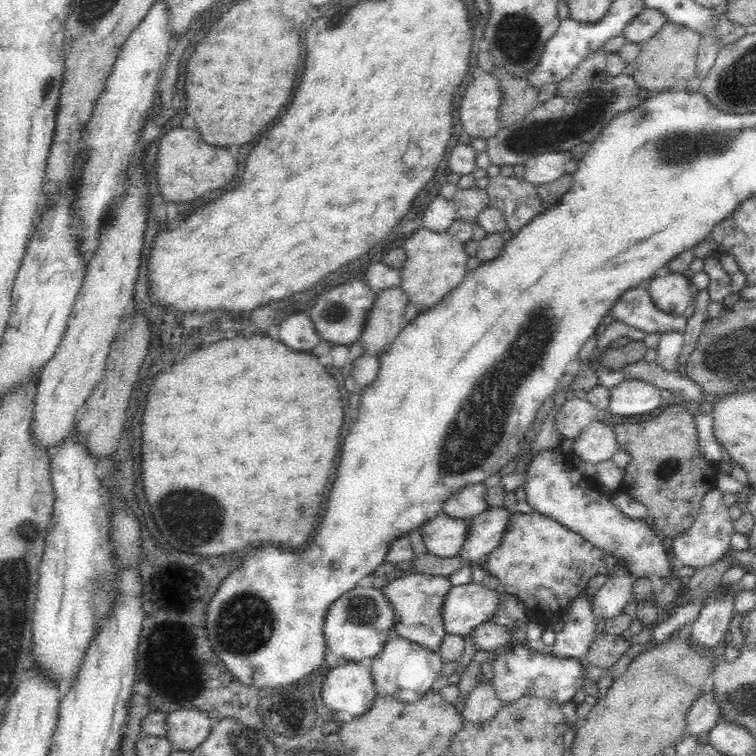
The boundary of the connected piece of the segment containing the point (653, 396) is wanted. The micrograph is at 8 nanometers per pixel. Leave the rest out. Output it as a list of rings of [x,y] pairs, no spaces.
[[[626,378],[610,388],[610,404],[606,412],[616,416],[642,416],[662,406],[660,389],[642,379]]]

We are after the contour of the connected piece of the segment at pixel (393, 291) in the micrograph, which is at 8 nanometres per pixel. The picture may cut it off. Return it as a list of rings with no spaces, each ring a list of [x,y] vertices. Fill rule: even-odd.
[[[399,286],[378,292],[360,338],[366,353],[378,357],[394,344],[402,328],[409,323],[404,319],[408,303],[408,295]]]

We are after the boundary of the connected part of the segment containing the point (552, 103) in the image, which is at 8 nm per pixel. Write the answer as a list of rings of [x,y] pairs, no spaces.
[[[620,74],[610,76],[596,84],[586,87],[577,97],[560,97],[554,93],[552,98],[541,102],[526,118],[501,128],[494,136],[487,139],[488,154],[492,165],[514,166],[525,163],[530,157],[547,152],[569,152],[582,142],[592,144],[602,128],[618,114],[632,110],[640,104],[637,85],[633,76]]]

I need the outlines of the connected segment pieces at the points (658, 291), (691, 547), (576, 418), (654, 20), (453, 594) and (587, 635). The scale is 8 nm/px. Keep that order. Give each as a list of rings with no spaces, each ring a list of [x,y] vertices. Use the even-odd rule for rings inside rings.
[[[663,271],[648,280],[649,294],[658,308],[672,314],[683,315],[688,305],[694,301],[696,291],[691,286],[688,273],[672,273]]]
[[[718,488],[710,491],[702,502],[697,522],[694,522],[689,530],[673,539],[672,548],[679,565],[694,568],[711,566],[721,560],[724,554],[732,548],[730,537],[734,533],[734,522],[729,516],[729,508],[726,507],[722,497],[723,493]]]
[[[568,395],[561,407],[556,408],[556,433],[566,439],[575,439],[584,432],[584,429],[596,421],[597,408],[588,399]]]
[[[644,8],[623,30],[623,37],[631,42],[642,43],[653,38],[668,18],[658,8]]]
[[[470,582],[452,586],[446,598],[444,623],[449,634],[461,636],[474,633],[483,623],[494,620],[496,608],[503,599],[500,591]]]
[[[580,591],[563,612],[565,628],[556,633],[550,656],[556,658],[584,659],[590,643],[595,638],[596,621],[592,617],[590,597]]]

